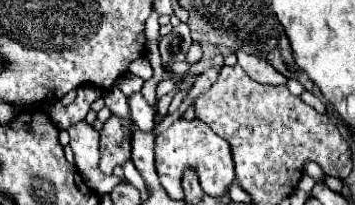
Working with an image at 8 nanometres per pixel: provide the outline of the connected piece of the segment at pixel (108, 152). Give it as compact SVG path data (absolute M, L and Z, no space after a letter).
M111 115L101 129L101 171L111 175L119 163L131 158L131 123Z

